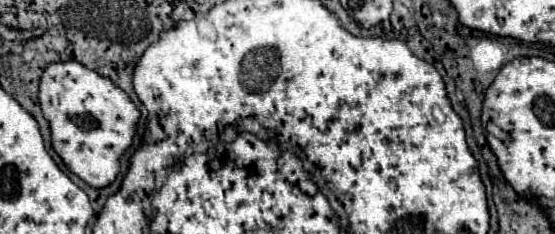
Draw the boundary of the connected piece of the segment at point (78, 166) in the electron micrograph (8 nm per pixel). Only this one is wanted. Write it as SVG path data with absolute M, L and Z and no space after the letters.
M71 60L47 66L41 76L39 104L43 116L51 124L53 148L67 168L95 188L105 188L115 182L119 174L119 158L133 144L141 118L139 108L131 102L127 92L111 78Z

